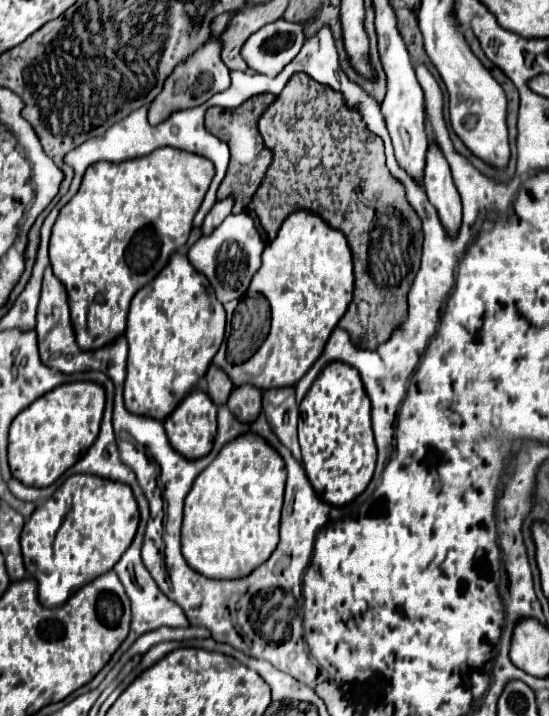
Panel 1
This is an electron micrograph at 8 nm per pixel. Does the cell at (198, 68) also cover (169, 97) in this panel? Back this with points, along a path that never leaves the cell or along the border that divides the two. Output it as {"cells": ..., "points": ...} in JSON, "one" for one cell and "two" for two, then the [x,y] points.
{"cells":"one","points":[[182,88]]}

